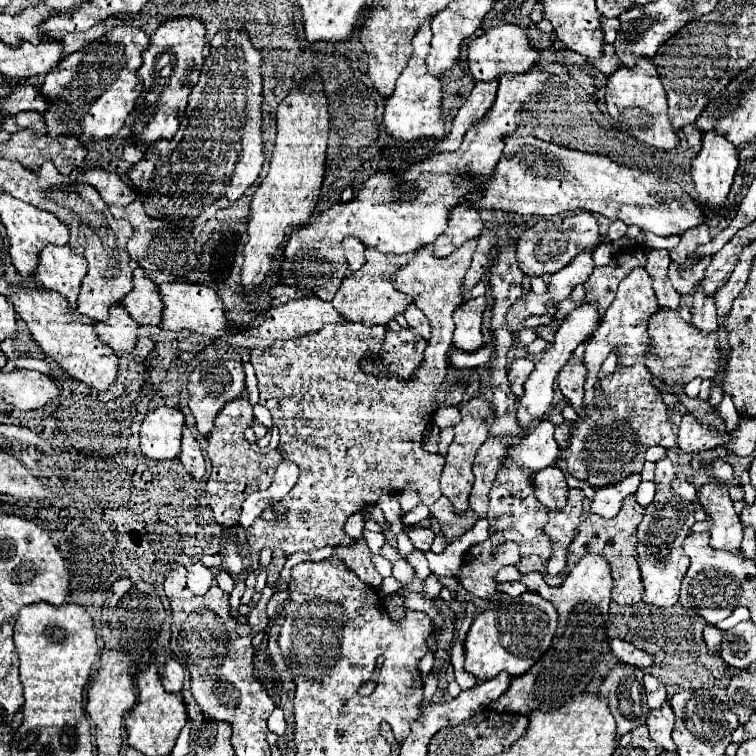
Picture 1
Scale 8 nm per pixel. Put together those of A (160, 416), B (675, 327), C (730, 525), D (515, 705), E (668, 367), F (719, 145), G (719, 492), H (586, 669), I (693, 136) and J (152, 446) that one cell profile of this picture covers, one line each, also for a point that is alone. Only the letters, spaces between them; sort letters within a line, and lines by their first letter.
A J
B E
C G
D H
F
I

